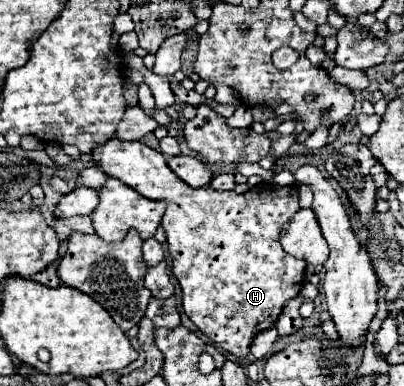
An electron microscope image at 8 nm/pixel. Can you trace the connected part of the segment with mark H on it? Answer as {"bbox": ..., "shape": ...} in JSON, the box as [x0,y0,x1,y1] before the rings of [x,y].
{"bbox":[93,139,305,359],"shape":[[[111,139],[93,151],[93,159],[109,177],[123,181],[149,199],[165,201],[167,207],[161,225],[165,229],[169,255],[173,257],[171,271],[183,291],[183,311],[223,351],[245,359],[249,355],[253,337],[265,329],[271,329],[285,303],[301,291],[305,261],[287,255],[279,245],[281,227],[291,219],[295,211],[301,209],[297,187],[261,183],[245,195],[237,195],[235,191],[215,191],[211,187],[193,189],[187,183],[181,183],[181,179],[177,179],[177,175],[169,171],[163,153],[149,149],[141,141]]]}

